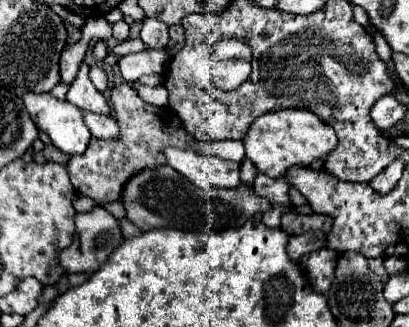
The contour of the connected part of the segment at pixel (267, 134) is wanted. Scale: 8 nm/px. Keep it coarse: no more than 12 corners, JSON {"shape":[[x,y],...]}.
{"shape":[[306,109],[254,121],[246,157],[274,179],[324,161],[334,129]]}

